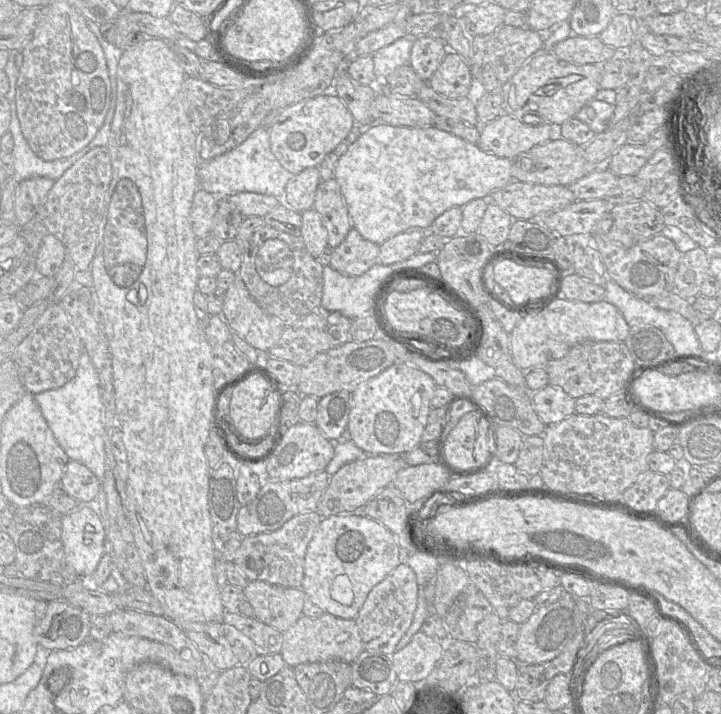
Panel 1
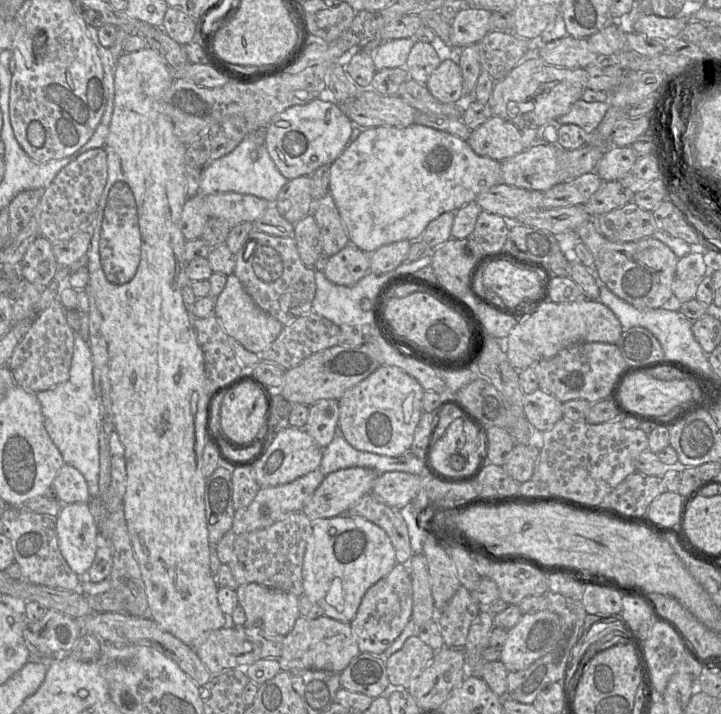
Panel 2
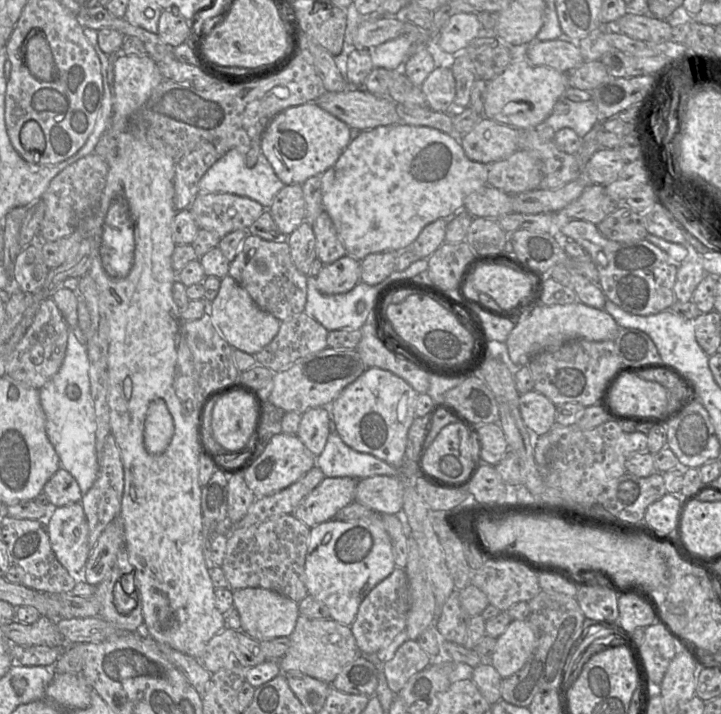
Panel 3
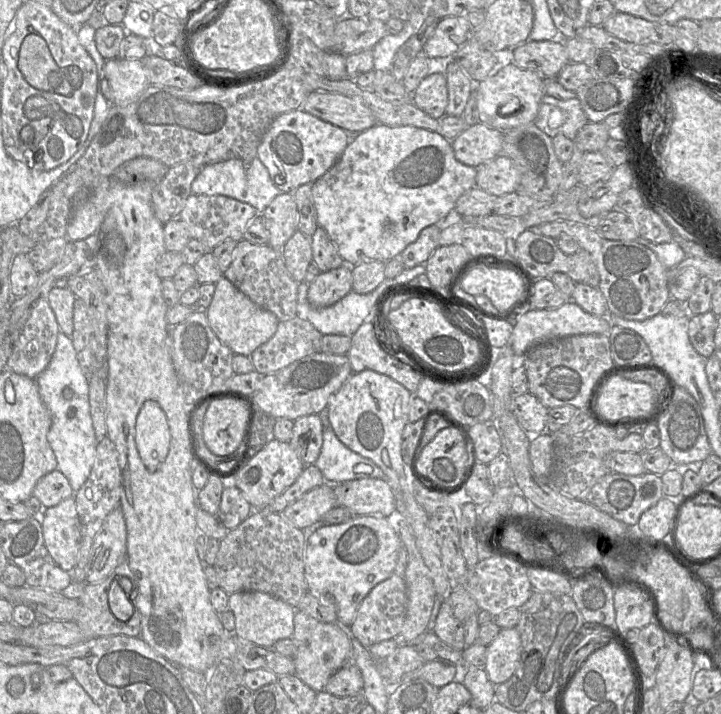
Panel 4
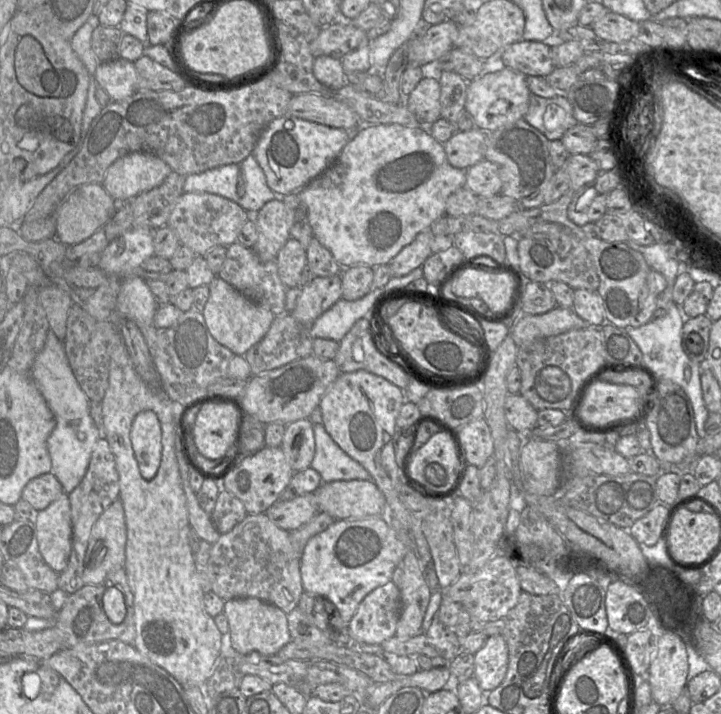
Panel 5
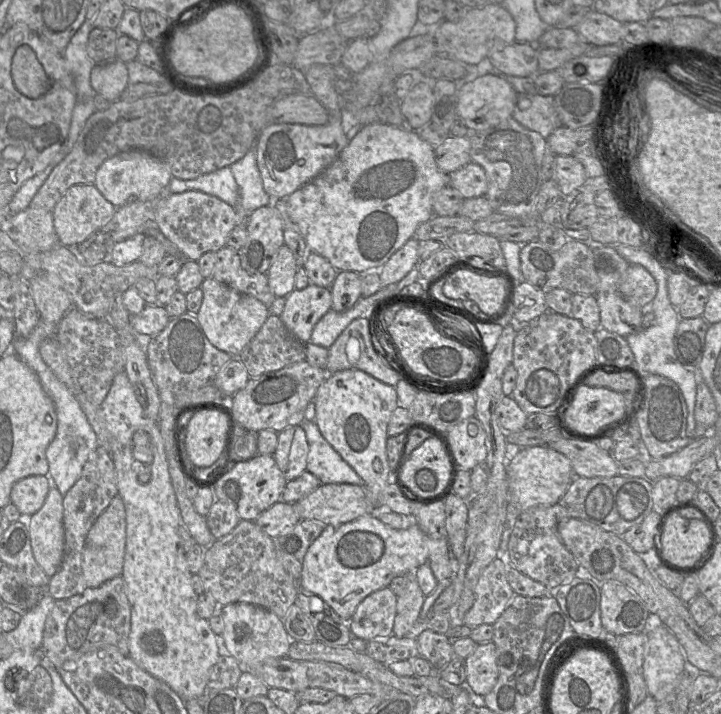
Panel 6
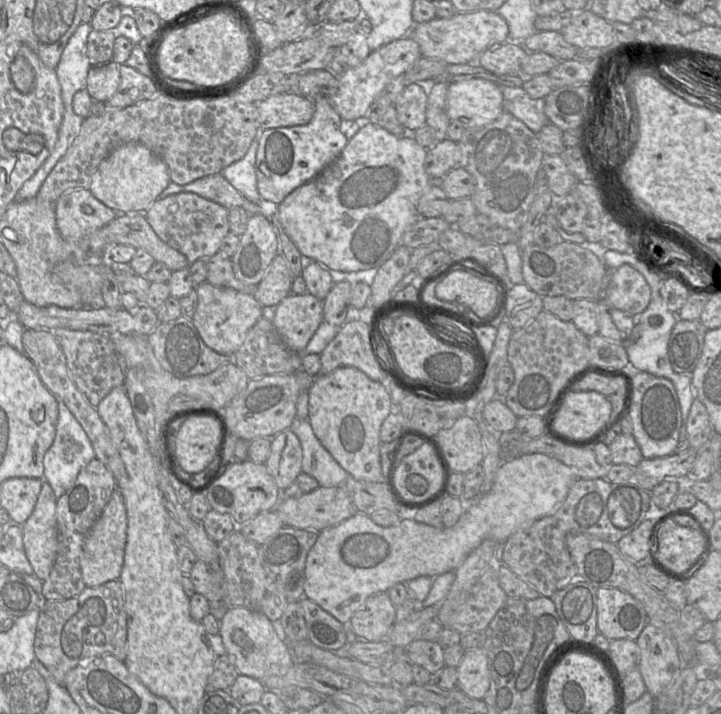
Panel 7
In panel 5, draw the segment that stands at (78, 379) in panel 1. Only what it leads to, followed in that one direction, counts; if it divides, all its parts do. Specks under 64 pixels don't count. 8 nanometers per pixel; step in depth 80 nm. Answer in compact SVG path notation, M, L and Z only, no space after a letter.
M49 329L46 343L36 356L29 372L41 394L53 412L56 425L47 439L47 448L51 458L51 471L60 482L65 494L71 493L83 479L93 449L102 437L90 415L90 400L79 386L70 367L64 344Z

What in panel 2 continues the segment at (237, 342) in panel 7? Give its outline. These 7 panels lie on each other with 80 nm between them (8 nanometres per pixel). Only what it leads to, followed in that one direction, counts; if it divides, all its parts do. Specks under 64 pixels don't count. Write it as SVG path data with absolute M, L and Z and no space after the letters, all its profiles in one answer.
M235 274L227 276L223 291L215 298L214 314L230 337L257 354L267 350L283 329L283 325L276 318L254 303Z

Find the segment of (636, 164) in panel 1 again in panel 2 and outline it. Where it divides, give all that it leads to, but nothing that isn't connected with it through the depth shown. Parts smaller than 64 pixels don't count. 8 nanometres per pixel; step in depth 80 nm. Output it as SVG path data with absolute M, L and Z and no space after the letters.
M611 146L606 150L594 171L603 181L620 180L632 168L638 157L631 146Z

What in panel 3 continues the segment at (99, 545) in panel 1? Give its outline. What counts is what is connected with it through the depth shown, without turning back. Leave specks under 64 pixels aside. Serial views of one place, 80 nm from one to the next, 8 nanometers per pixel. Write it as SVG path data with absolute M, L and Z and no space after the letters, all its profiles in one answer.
M80 503L57 507L47 525L52 550L68 571L79 571L90 555L89 526Z

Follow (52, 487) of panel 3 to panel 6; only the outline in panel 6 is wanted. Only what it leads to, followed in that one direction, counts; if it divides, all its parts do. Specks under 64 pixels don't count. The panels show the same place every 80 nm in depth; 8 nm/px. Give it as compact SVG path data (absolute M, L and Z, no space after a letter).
M48 475L21 479L11 489L11 504L21 515L33 515L43 506L51 485Z

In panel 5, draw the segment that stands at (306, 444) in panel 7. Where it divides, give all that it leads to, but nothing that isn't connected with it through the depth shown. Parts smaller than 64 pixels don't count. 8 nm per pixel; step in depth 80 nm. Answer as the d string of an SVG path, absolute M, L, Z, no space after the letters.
M323 424L313 425L315 455L310 467L320 474L323 483L339 480L372 480L369 472L336 444Z

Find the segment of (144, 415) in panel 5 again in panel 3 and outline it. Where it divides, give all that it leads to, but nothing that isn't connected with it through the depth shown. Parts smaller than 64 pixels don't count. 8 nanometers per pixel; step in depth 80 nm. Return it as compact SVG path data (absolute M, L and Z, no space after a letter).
M162 399L150 402L144 424L144 446L149 454L163 453L174 433L172 417Z

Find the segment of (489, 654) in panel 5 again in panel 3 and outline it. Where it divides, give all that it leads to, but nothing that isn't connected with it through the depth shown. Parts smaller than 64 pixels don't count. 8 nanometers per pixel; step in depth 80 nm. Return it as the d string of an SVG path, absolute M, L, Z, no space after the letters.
M512 620L496 641L491 665L502 678L519 671L537 648L537 634L527 620Z

